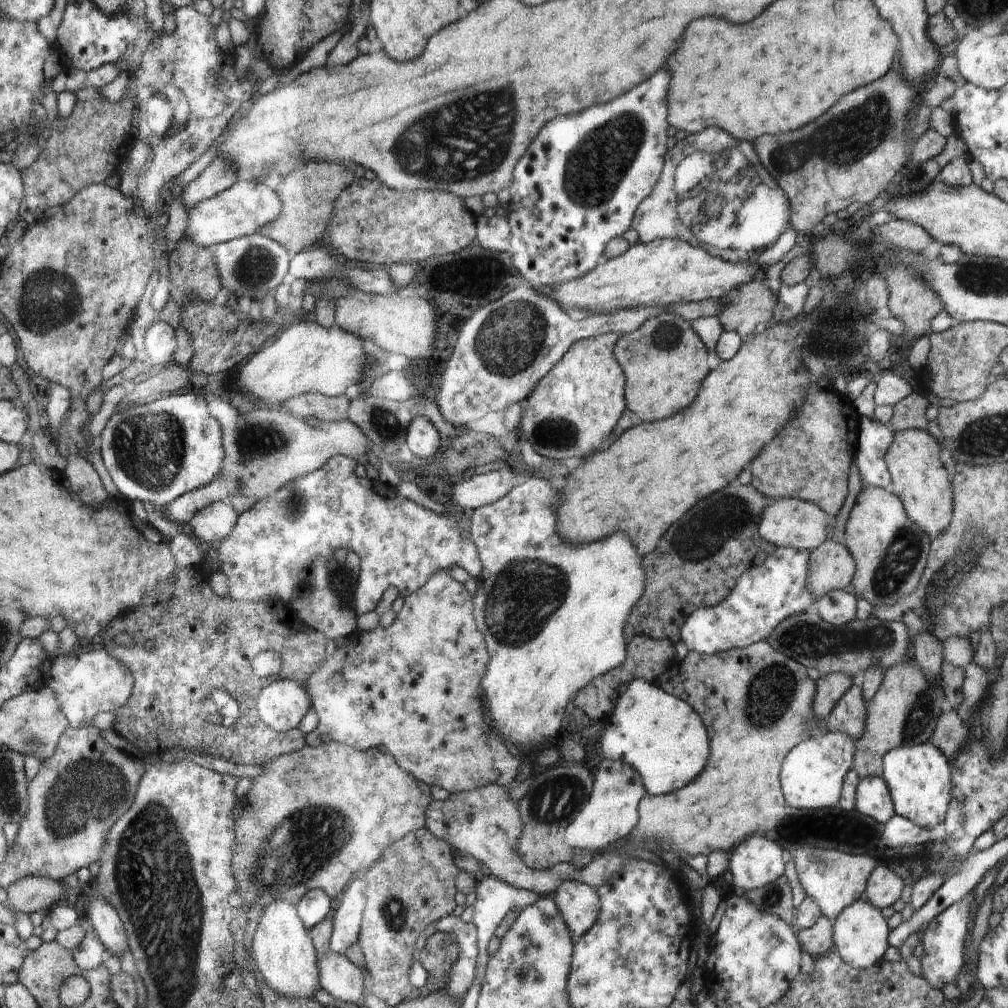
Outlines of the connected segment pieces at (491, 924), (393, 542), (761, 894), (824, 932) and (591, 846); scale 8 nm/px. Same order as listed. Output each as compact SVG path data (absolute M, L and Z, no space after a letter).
M489 874L479 877L475 892L477 900L473 905L474 917L472 918L472 923L476 928L477 950L480 950L480 952L478 952L478 982L482 982L488 960L490 960L488 944L491 938L494 937L496 928L498 928L500 922L502 922L512 910L524 910L524 908L527 908L530 904L534 904L534 902L538 900L539 895L536 894L536 892L532 892L532 890L515 888Z
M335 455L325 466L282 486L274 497L256 502L250 510L237 516L232 533L215 546L220 558L218 570L228 578L231 598L242 602L282 600L289 603L299 586L310 583L312 572L318 566L326 566L329 574L336 574L343 568L333 559L338 548L350 548L360 558L360 574L352 601L357 616L378 610L378 606L382 606L382 598L386 598L390 590L398 590L404 598L422 589L440 570L448 570L452 566L465 568L462 556L464 560L472 556L467 571L476 579L480 577L482 561L478 558L477 547L468 532L466 538L462 536L460 540L460 524L452 516L444 518L434 512L428 514L426 508L406 498L396 485L362 478L362 474L358 474L358 465L358 458Z
M786 876L779 877L777 881L770 882L762 888L743 891L741 894L764 914L778 916L790 925L795 925L791 885Z
M821 915L814 926L799 929L798 939L801 940L802 950L806 950L813 958L826 954L834 944L832 922L835 920Z
M602 760L594 778L590 801L566 830L566 842L580 850L604 851L610 844L630 835L636 827L640 821L638 806L646 794L641 774L633 767L618 760Z

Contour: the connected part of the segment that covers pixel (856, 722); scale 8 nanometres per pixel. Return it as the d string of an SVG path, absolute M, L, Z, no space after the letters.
M852 684L836 702L824 726L829 732L842 732L858 741L865 730L866 708L861 688Z

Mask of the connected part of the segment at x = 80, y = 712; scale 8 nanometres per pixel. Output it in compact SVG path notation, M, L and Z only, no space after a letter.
M92 650L84 654L59 656L54 664L48 686L56 690L62 712L74 727L93 725L96 714L114 712L123 709L133 690L133 677L129 667L108 652Z

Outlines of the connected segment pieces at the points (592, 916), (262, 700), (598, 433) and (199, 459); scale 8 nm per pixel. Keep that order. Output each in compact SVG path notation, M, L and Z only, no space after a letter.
M566 881L553 897L574 940L584 937L596 924L600 914L600 900L594 887L590 888L588 884L579 881Z
M276 680L262 688L257 699L257 714L270 729L284 733L300 724L310 708L310 700L295 681Z
M607 333L578 341L526 398L518 430L540 456L556 460L588 456L612 434L626 408L626 379L616 358L620 338Z
M170 394L144 406L119 408L108 420L101 435L102 460L119 491L119 498L125 503L137 500L149 502L157 509L163 509L185 493L209 485L222 471L225 461L224 437L218 422L208 414L202 396Z

